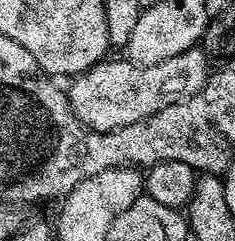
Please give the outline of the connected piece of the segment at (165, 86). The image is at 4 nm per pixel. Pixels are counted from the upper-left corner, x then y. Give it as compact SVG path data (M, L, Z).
M200 46L182 54L174 54L174 58L166 58L166 62L145 68L127 58L112 59L105 58L80 73L69 83L72 85L67 85L66 88L74 114L96 132L113 132L134 122L148 120L158 114L158 110L174 106L174 102L182 102L198 94L210 75L210 57Z

